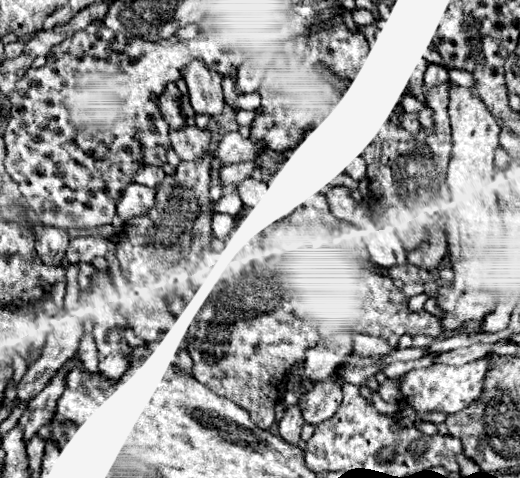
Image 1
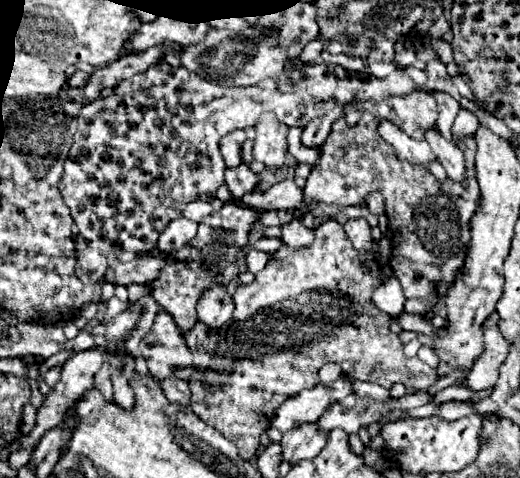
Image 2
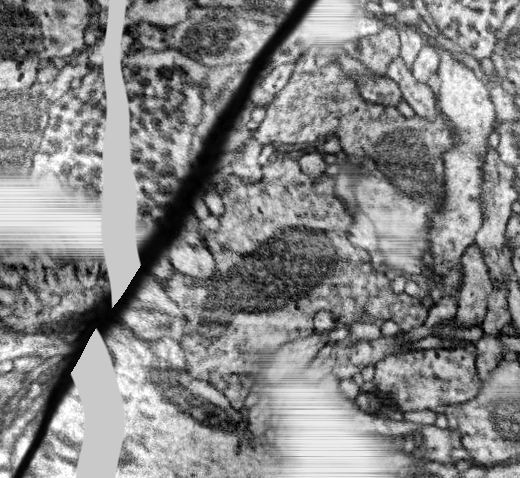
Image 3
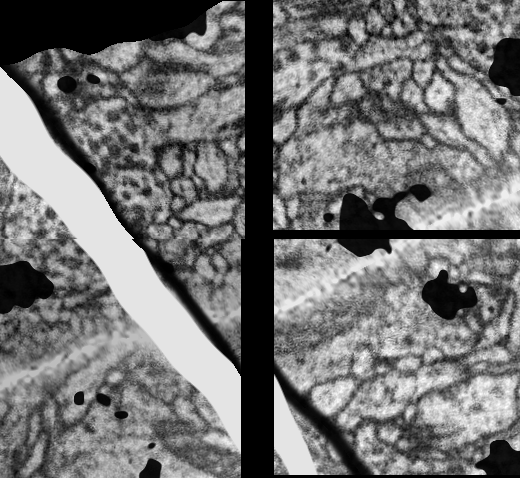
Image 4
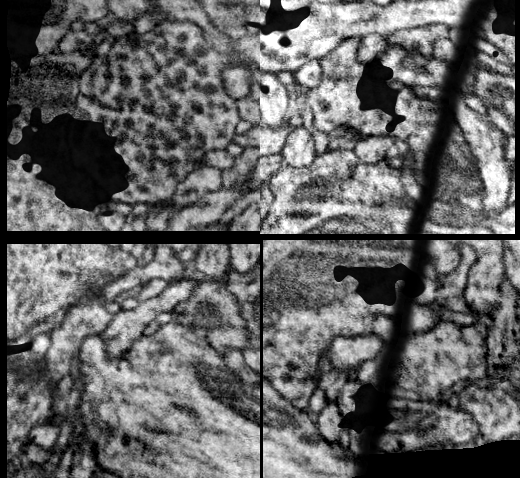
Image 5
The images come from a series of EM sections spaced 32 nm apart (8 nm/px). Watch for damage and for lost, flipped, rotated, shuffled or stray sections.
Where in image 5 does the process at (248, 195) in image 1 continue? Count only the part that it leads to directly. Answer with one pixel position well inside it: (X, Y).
(298, 152)

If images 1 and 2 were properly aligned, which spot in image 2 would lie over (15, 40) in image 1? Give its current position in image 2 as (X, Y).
(86, 67)

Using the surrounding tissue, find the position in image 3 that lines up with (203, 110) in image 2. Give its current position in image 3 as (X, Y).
(197, 92)

